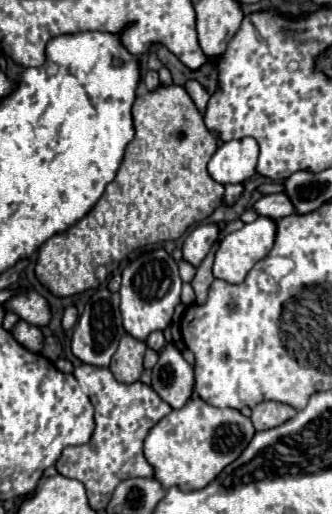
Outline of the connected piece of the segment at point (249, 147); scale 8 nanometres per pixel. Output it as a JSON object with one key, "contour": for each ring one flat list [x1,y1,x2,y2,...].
{"contour":[[253,137,223,143,209,161,209,175,221,183,243,183,255,175,259,145]]}

